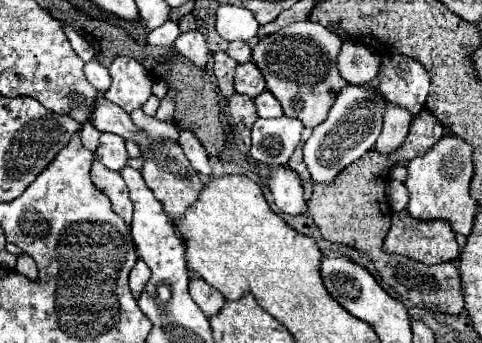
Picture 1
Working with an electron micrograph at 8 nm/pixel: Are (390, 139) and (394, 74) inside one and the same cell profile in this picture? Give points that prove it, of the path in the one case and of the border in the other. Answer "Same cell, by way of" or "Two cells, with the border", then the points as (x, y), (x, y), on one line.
Two cells, with the border (386, 101), (396, 104), (399, 108), (404, 108), (407, 112), (414, 115)

